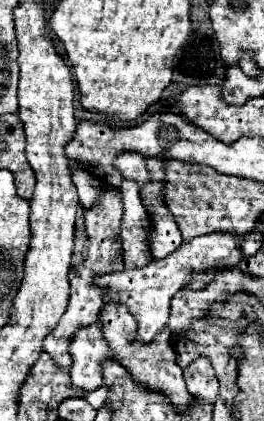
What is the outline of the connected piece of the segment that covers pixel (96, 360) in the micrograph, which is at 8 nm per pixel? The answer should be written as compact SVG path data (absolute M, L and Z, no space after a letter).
M99 318L87 328L79 328L69 340L69 354L73 358L71 388L89 394L103 386L103 362L111 358L111 348L107 348L103 332L99 332Z

